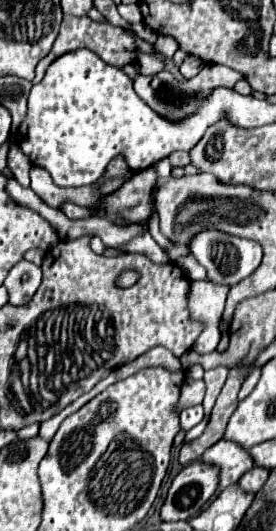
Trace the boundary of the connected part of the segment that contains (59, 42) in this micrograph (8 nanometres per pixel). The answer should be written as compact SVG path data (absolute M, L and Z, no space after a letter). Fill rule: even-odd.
M64 17L62 25L60 25L58 39L56 39L52 51L38 63L38 67L36 67L36 77L34 77L32 83L36 85L36 83L42 81L42 77L44 77L44 73L46 73L48 65L50 65L54 59L58 59L58 57L64 55L64 53L76 51L76 49L80 49L80 47L90 49L90 51L96 53L102 61L106 61L106 63L110 63L110 65L116 65L116 67L120 67L120 69L126 67L126 65L136 65L136 63L138 63L140 75L156 75L156 73L160 73L160 71L166 67L166 65L164 65L164 59L162 59L160 55L156 55L156 53L142 53L142 51L138 49L138 45L136 45L136 39L134 39L130 33L126 33L126 31L120 29L120 27L114 27L114 25L108 23L108 21L92 21L90 17Z

